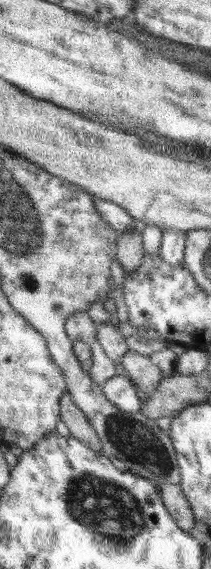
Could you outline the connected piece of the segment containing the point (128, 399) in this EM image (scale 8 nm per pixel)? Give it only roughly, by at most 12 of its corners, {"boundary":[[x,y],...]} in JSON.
{"boundary":[[123,372],[104,382],[107,400],[124,413],[139,412],[144,397]]}

